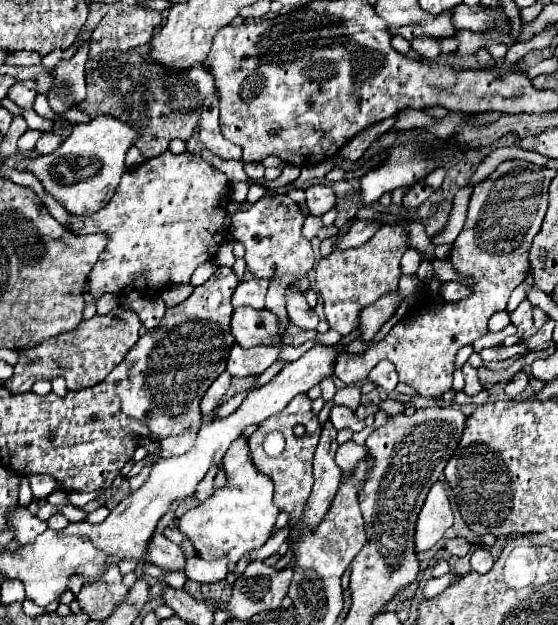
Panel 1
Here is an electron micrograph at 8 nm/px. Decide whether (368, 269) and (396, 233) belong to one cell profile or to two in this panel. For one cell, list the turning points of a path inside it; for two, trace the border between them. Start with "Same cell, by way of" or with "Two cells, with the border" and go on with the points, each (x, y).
Same cell, by way of (377, 249)

